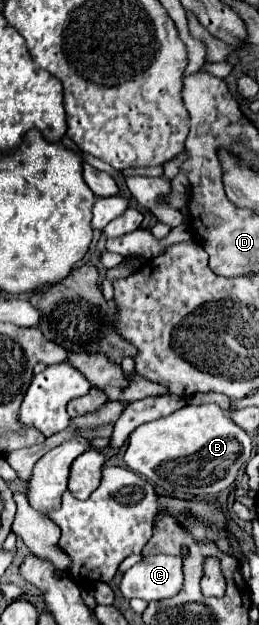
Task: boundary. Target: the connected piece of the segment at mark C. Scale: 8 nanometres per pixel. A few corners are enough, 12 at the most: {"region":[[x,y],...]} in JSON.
{"region":[[148,555],[120,583],[126,601],[160,601],[182,587],[182,559]]}

